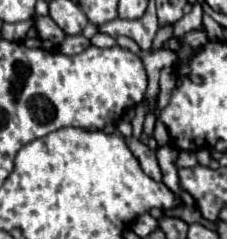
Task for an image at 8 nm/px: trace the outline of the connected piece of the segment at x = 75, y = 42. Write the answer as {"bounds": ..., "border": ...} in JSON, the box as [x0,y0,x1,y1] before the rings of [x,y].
{"bounds":[60,34,90,56],"border":[[[82,34],[66,36],[66,40],[60,44],[60,52],[72,56],[72,54],[80,54],[80,52],[84,52],[88,46],[90,46],[90,40],[84,38]]]}

